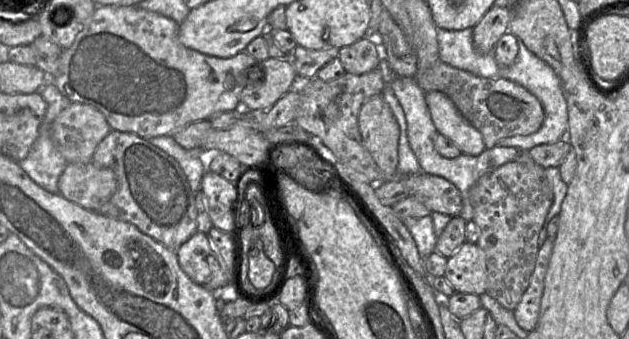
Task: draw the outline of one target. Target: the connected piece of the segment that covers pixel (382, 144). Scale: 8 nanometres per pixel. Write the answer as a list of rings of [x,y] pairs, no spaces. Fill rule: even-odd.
[[[382,94],[368,98],[358,115],[359,131],[363,144],[370,152],[378,167],[387,175],[396,175],[398,166],[399,125]]]

